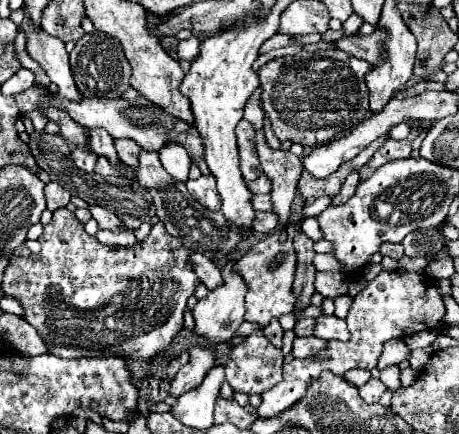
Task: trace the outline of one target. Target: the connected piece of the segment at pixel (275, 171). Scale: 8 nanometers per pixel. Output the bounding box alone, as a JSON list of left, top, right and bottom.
[255,131,303,241]

